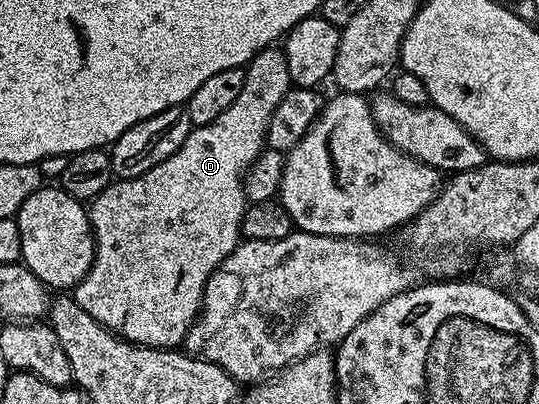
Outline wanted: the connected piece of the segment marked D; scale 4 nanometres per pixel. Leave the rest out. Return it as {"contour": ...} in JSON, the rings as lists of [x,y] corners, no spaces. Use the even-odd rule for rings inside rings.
{"contour":[[[269,48],[258,51],[248,61],[244,70],[244,83],[242,84],[242,92],[238,92],[238,100],[234,100],[234,104],[230,104],[230,108],[226,108],[226,112],[222,112],[222,116],[218,116],[218,120],[210,120],[210,124],[205,126],[193,126],[184,143],[173,154],[166,156],[166,160],[154,164],[154,168],[142,172],[142,176],[112,181],[98,197],[91,199],[87,211],[88,219],[92,222],[92,234],[96,238],[96,258],[92,262],[90,272],[86,272],[86,276],[74,288],[74,297],[82,308],[82,312],[94,316],[94,320],[98,320],[98,324],[102,324],[119,338],[125,338],[127,342],[132,342],[136,346],[176,348],[183,343],[190,328],[196,323],[196,316],[199,314],[201,306],[204,305],[204,289],[208,278],[223,266],[226,256],[230,256],[230,252],[234,252],[234,248],[239,246],[242,241],[240,225],[246,209],[244,179],[248,177],[248,171],[256,163],[256,159],[264,153],[268,141],[268,125],[270,118],[274,116],[274,108],[278,108],[278,104],[282,104],[282,96],[286,96],[286,92],[290,89],[293,89],[293,84],[290,80],[290,67],[286,64],[283,49]]]}

